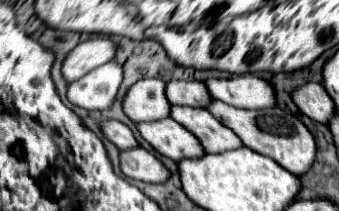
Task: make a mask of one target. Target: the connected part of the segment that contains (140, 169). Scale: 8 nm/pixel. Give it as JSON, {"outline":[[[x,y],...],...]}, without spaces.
{"outline":[[[124,150],[120,154],[120,168],[132,180],[162,184],[170,178],[170,170],[148,150]]]}

